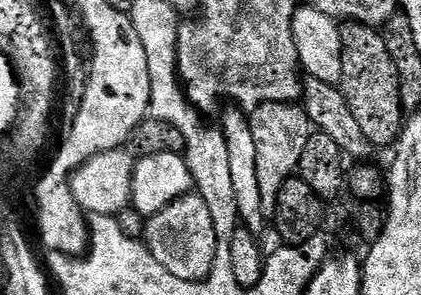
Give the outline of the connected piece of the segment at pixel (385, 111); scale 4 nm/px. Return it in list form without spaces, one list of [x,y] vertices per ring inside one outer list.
[[[343,21],[342,55],[344,56],[344,72],[340,89],[348,100],[348,108],[352,108],[352,116],[356,116],[364,136],[368,136],[375,148],[393,147],[397,143],[404,125],[404,111],[400,96],[400,80],[396,72],[396,64],[392,64],[392,56],[388,56],[388,48],[384,48],[381,33],[375,27],[365,26],[363,22]]]

